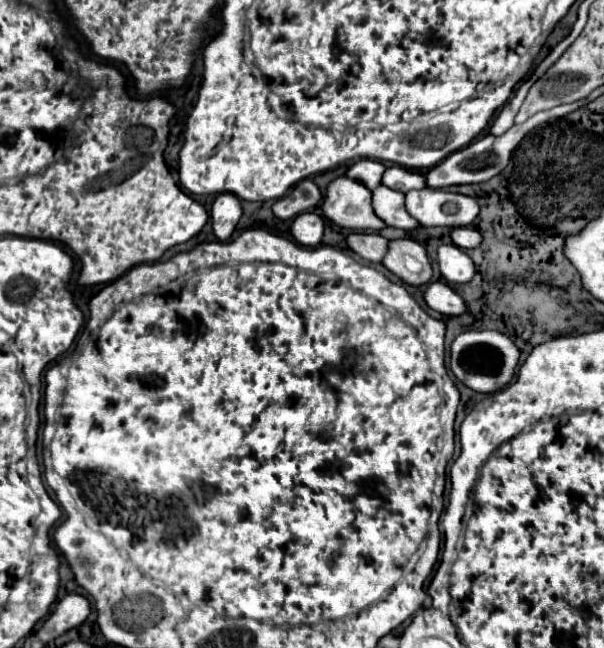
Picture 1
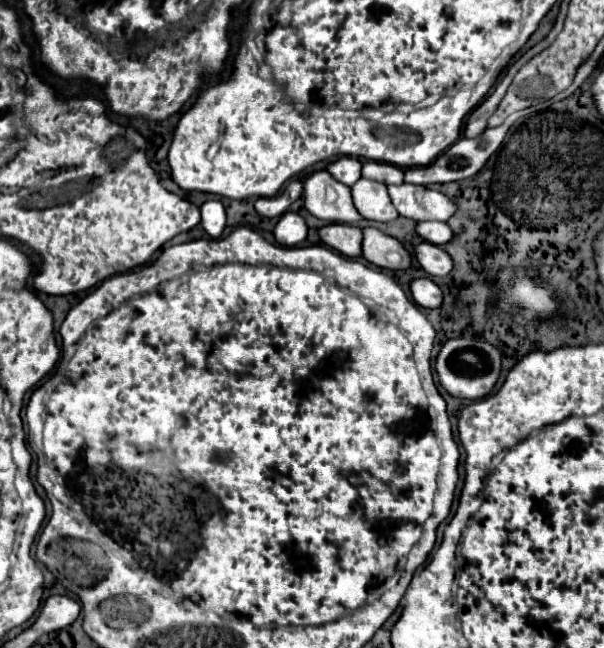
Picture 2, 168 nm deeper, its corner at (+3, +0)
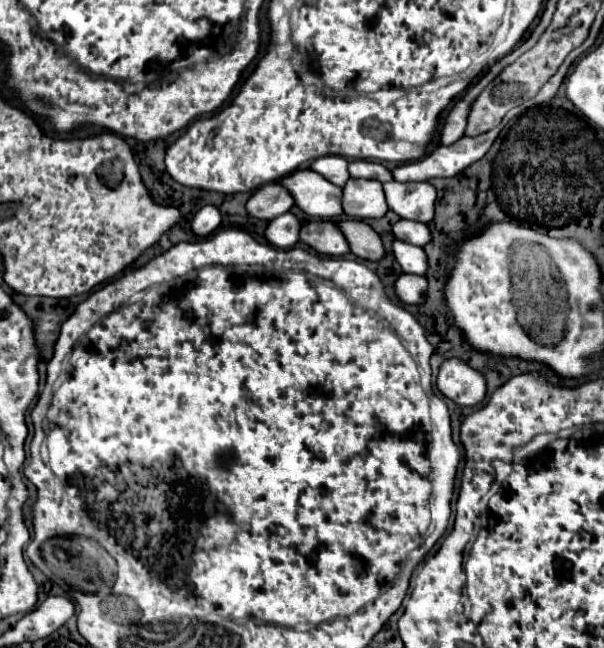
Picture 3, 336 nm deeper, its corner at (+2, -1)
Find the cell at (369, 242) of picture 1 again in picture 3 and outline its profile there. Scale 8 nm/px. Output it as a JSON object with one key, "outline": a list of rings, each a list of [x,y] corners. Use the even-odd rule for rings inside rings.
{"outline":[[[313,221],[303,225],[301,229],[301,241],[307,243],[311,249],[323,255],[347,255],[351,249],[347,247],[345,235],[341,235],[339,225],[335,221]]]}

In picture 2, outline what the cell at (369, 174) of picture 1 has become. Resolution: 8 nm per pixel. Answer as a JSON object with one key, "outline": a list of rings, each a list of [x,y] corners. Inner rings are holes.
{"outline":[[[342,156],[338,158],[336,162],[330,162],[326,166],[326,170],[342,184],[346,186],[352,186],[358,178],[360,178],[360,162],[356,158],[348,158],[348,156]]]}

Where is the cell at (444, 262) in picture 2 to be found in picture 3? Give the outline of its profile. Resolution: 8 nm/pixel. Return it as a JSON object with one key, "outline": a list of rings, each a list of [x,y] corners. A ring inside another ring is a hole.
{"outline":[[[395,241],[393,253],[395,253],[395,259],[405,273],[415,273],[415,275],[427,273],[427,253],[423,251],[423,247]]]}

